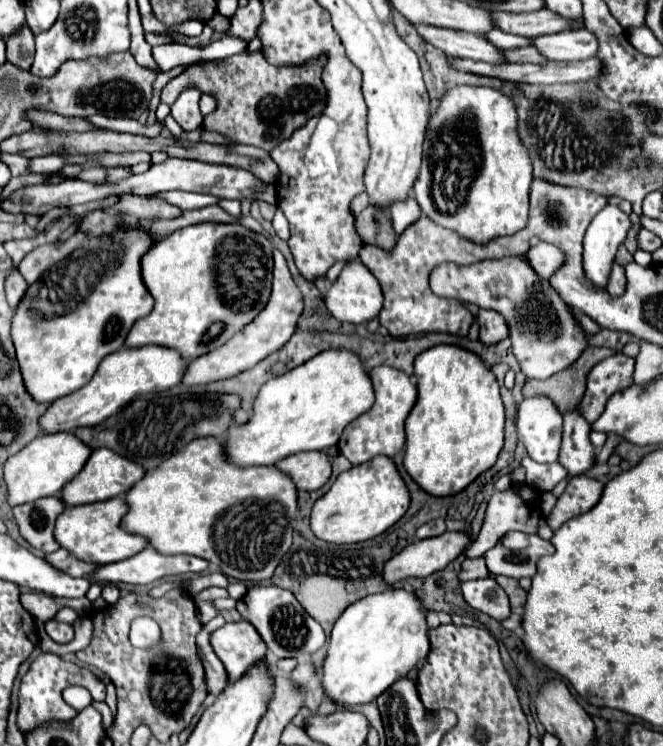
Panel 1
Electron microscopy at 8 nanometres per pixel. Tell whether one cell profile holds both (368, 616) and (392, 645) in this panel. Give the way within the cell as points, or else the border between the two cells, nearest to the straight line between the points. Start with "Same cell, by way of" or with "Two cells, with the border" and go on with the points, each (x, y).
Same cell, by way of (382, 632)

